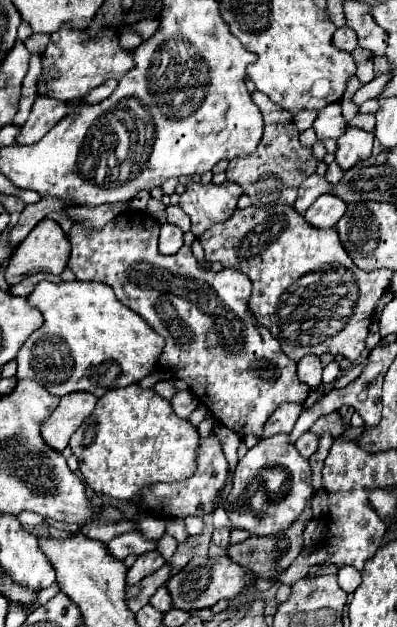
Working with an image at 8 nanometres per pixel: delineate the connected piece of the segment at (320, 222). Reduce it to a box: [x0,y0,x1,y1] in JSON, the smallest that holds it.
[304,195,346,229]

